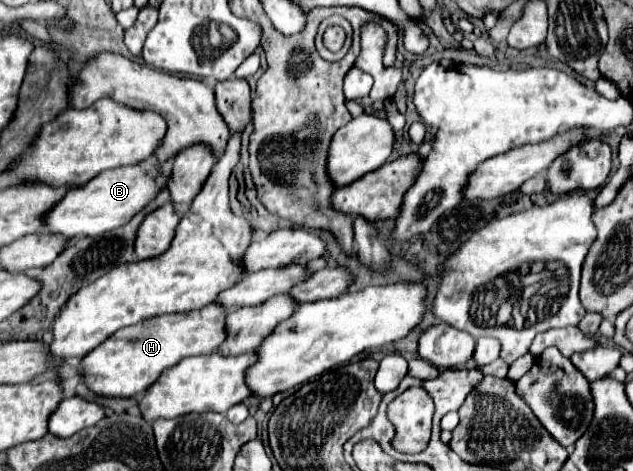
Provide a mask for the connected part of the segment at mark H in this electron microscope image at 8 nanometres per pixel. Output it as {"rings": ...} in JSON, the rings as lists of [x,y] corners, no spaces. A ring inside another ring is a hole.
{"rings":[[[213,302],[201,310],[155,316],[141,324],[121,328],[81,360],[79,374],[85,380],[85,386],[97,396],[137,398],[153,380],[157,380],[161,370],[175,366],[187,356],[211,354],[217,350],[221,340],[225,340],[225,314],[227,310]]]}

